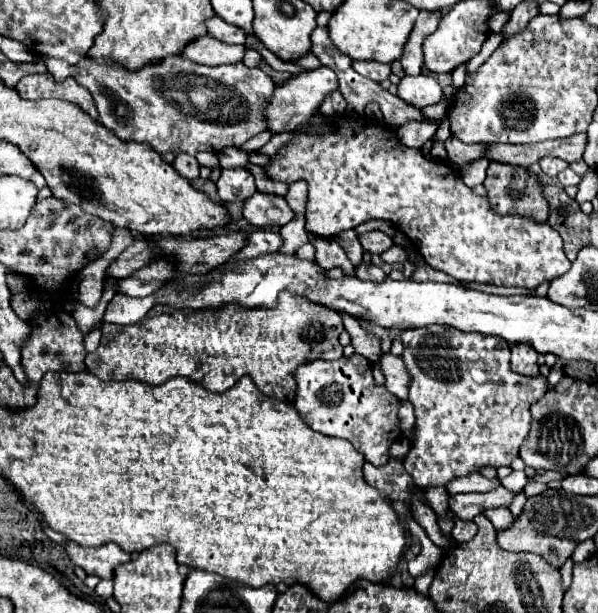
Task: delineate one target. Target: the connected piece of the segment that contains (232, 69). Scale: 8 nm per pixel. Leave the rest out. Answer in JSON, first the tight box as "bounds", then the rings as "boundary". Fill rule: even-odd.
{"bounds":[45,55,275,155],"boundary":[[[179,55],[163,59],[163,63],[147,63],[147,67],[141,67],[139,71],[127,71],[127,67],[115,67],[115,63],[91,63],[91,59],[85,59],[85,63],[79,65],[71,65],[65,59],[47,57],[45,65],[57,81],[75,77],[79,85],[87,87],[99,109],[99,121],[107,129],[111,129],[119,139],[147,143],[157,153],[173,153],[173,155],[179,153],[195,155],[199,151],[219,153],[227,145],[241,147],[251,137],[267,129],[265,107],[275,91],[275,83],[259,67],[249,69],[243,63],[207,67],[207,65],[197,65]],[[119,105],[127,107],[125,117],[117,117]]]}

